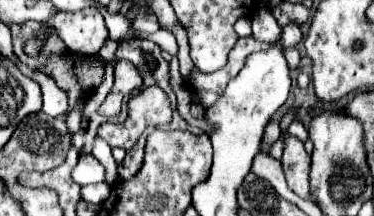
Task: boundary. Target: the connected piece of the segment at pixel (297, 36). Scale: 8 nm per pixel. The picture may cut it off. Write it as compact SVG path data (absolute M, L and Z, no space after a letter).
M286 25L286 27L282 29L282 39L280 39L280 43L282 43L284 47L294 47L294 45L298 45L300 39L302 39L302 31L300 31L298 25Z

